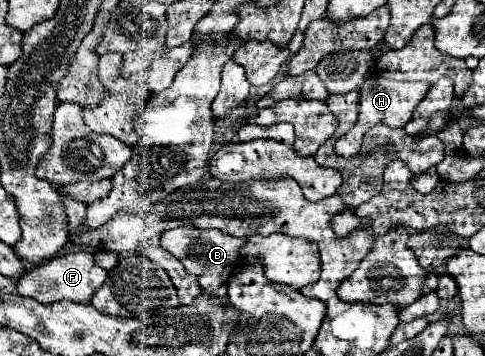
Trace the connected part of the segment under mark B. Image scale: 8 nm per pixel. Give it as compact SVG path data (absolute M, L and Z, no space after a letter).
M192 225L166 231L160 237L162 249L166 249L170 255L180 259L186 271L196 275L200 287L208 293L218 291L228 281L228 277L236 271L236 267L240 265L240 249L246 241L248 241L246 237L230 237L218 229L196 229Z

